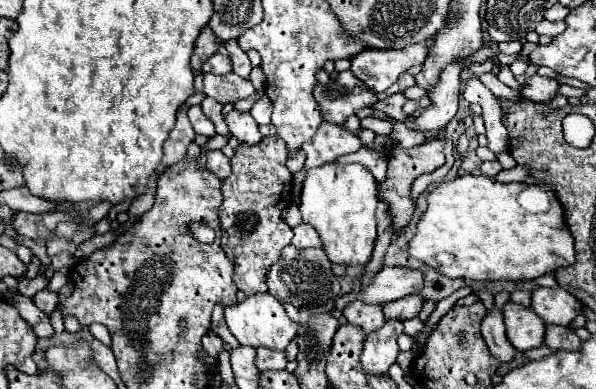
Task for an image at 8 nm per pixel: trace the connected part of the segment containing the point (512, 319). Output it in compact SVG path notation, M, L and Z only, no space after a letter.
M509 302L503 310L507 338L517 352L539 348L545 336L545 322L531 310Z

